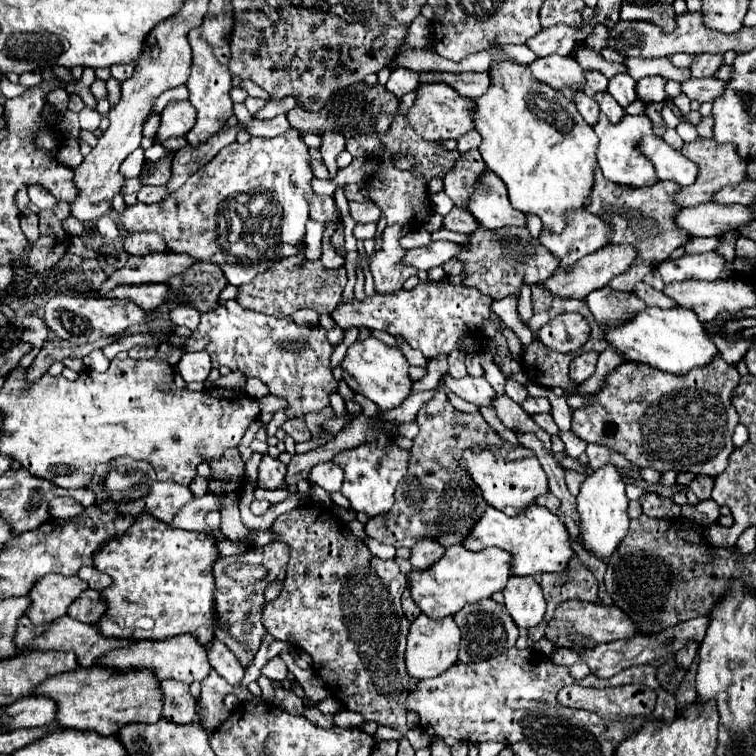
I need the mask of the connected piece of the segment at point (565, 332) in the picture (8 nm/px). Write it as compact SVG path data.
M562 313L538 331L538 337L546 343L546 347L560 353L578 351L589 335L590 327L578 313Z

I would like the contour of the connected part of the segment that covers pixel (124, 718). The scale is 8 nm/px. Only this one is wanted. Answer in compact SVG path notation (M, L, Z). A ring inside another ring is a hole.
M76 667L74 671L54 675L42 681L34 695L50 697L56 703L56 723L64 729L94 731L102 737L116 735L120 727L132 721L156 723L162 719L162 691L160 683L154 679L152 671L126 671L110 673L100 667Z

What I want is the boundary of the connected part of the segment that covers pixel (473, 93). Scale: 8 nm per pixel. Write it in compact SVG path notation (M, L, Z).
M422 73L422 83L438 83L444 81L450 87L454 87L462 97L476 99L478 95L486 93L486 87L490 85L490 79L486 79L486 73Z

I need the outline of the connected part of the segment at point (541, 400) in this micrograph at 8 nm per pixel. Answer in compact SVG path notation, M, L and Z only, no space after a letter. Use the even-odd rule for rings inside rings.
M528 397L526 401L522 401L522 409L524 409L528 415L548 413L548 411L550 411L550 403L548 403L546 397Z

